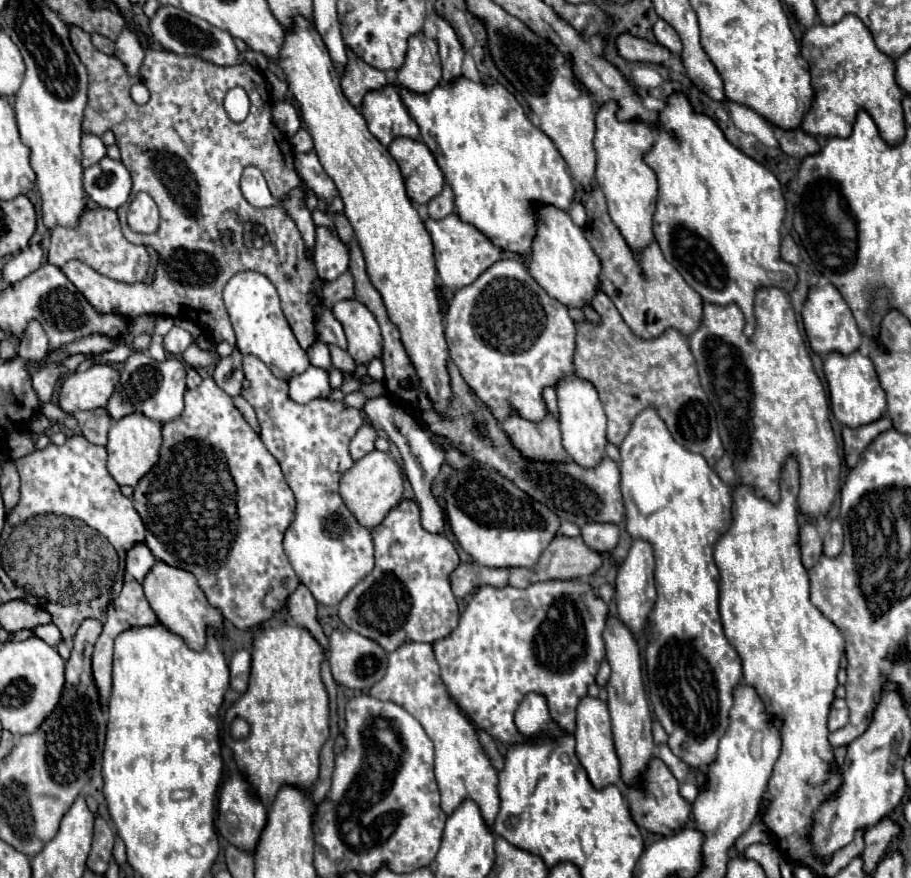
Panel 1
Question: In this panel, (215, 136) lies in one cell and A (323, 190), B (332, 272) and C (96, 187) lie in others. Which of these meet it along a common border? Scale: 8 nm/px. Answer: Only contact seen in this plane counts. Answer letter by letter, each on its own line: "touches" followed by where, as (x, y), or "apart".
A: touches (296, 169)
B: touches (315, 269)
C: touches (131, 182)

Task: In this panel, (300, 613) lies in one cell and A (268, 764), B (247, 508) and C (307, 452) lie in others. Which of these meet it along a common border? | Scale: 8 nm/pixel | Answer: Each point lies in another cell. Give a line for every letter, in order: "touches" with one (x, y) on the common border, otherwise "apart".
A: touches (311, 633)
B: touches (288, 596)
C: touches (310, 592)

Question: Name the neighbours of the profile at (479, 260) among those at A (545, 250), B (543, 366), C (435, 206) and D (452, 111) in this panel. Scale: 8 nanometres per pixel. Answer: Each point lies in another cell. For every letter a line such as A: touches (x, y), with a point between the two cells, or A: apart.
A: apart
B: touches (479, 274)
C: touches (442, 217)
D: touches (481, 231)

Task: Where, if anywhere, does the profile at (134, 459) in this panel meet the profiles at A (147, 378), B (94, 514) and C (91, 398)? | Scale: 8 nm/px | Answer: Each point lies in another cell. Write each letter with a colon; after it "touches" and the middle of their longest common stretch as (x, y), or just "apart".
A: touches (139, 413)
B: touches (108, 469)
C: apart

